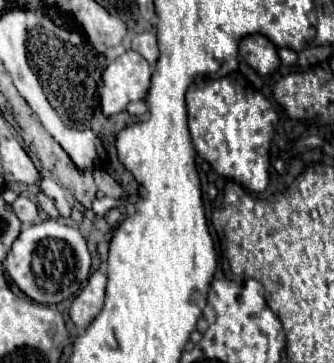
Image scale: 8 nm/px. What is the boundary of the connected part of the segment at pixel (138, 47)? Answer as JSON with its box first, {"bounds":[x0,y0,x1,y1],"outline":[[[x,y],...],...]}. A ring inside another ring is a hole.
{"bounds":[132,33,158,67],"outline":[[[140,33],[132,39],[132,49],[138,51],[152,67],[158,61],[158,43],[156,43],[156,35],[154,33]]]}

